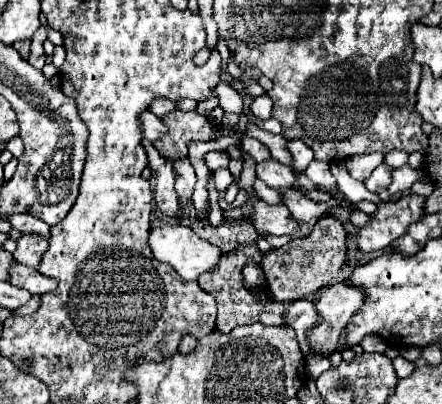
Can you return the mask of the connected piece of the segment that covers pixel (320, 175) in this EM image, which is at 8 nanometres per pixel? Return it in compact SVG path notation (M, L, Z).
M312 160L310 162L310 166L306 168L306 176L314 182L314 184L318 184L318 186L324 186L324 188L334 188L334 184L336 184L336 178L330 174L330 168L328 168L328 164L318 164L318 160Z

